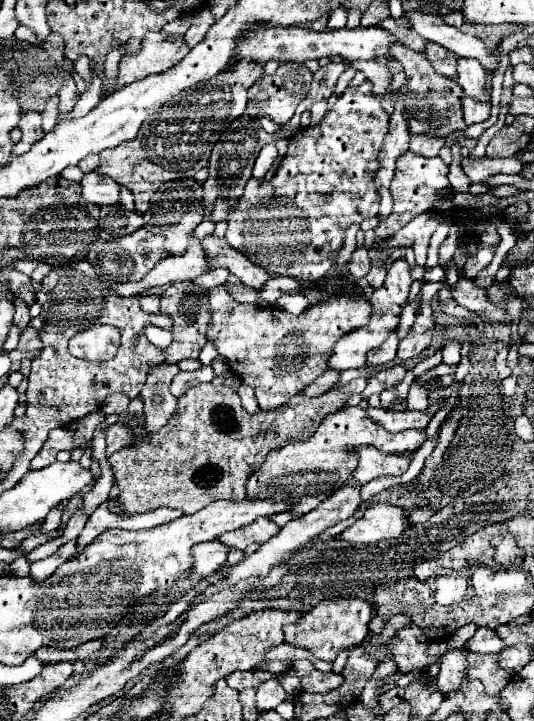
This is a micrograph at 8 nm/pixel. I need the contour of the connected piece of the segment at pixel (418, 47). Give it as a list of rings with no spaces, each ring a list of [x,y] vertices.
[[[397,28],[393,30],[393,34],[397,36],[397,40],[401,44],[405,44],[407,48],[415,50],[415,52],[425,52],[425,46],[427,46],[427,40],[421,38],[413,28]]]

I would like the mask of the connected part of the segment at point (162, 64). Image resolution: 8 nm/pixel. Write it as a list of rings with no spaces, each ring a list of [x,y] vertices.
[[[147,32],[143,48],[137,56],[123,56],[119,64],[119,86],[159,74],[181,62],[189,54],[189,46],[181,34]]]

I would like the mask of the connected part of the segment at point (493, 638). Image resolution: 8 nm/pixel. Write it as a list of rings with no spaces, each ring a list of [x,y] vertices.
[[[477,628],[473,638],[467,642],[467,650],[479,652],[479,654],[497,654],[497,650],[503,650],[505,642],[497,636],[495,630],[489,628]]]

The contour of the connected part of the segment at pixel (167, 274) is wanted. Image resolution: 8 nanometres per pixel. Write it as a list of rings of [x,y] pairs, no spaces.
[[[191,234],[189,250],[183,256],[167,256],[167,258],[159,260],[157,266],[153,270],[149,270],[143,280],[113,284],[113,290],[119,296],[141,296],[145,290],[155,288],[155,286],[167,286],[173,282],[195,280],[197,276],[207,272],[205,266],[209,266],[209,262],[205,262],[205,250],[199,244],[199,240]]]

